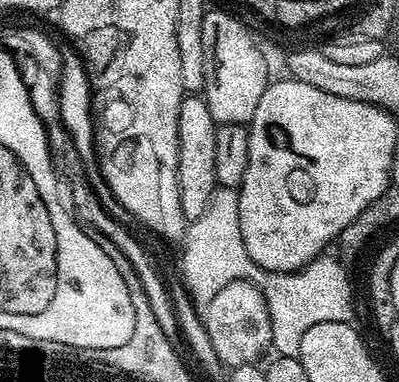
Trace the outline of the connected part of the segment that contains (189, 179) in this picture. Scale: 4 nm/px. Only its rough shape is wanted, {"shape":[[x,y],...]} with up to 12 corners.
{"shape":[[186,96],[177,120],[177,183],[186,223],[219,189],[218,123],[204,97]]}

